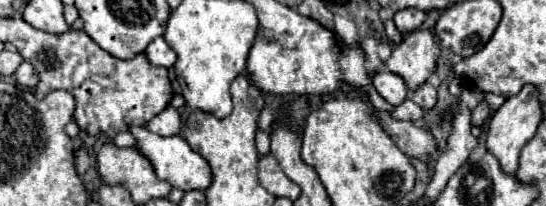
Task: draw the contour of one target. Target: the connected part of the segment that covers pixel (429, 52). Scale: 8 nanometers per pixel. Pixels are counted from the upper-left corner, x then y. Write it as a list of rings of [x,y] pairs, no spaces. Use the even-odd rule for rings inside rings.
[[[414,30],[394,46],[386,68],[398,74],[408,90],[416,90],[436,70],[440,46],[428,30]]]

